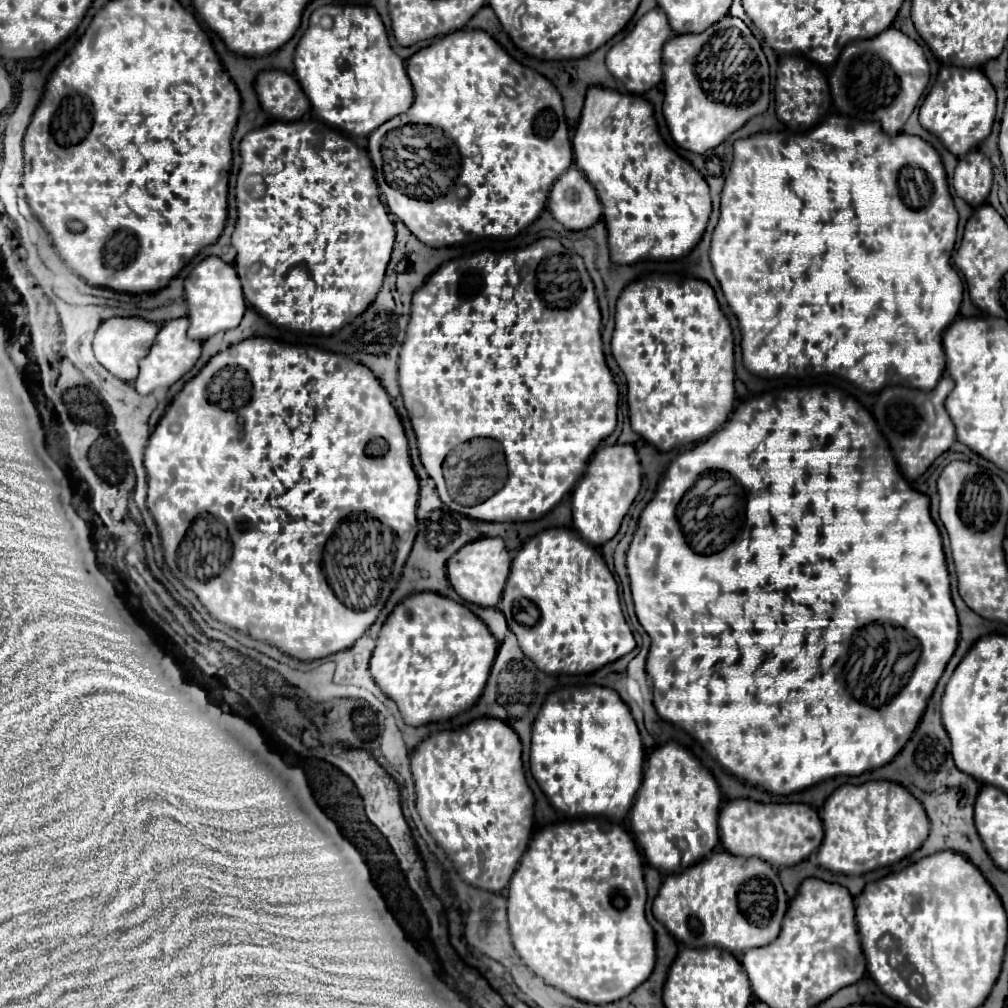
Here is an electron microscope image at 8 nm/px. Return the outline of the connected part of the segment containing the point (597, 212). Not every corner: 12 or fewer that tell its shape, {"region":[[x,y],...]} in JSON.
{"region":[[570,166],[552,186],[548,210],[566,230],[602,216],[592,184]]}

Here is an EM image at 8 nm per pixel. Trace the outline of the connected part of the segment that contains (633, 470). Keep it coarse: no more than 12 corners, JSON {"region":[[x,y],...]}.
{"region":[[602,446],[572,493],[586,544],[620,528],[642,484],[634,446]]}

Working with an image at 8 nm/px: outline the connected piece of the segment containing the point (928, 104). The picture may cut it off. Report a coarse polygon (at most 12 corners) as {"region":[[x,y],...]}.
{"region":[[942,66],[920,124],[964,158],[992,130],[980,68]]}

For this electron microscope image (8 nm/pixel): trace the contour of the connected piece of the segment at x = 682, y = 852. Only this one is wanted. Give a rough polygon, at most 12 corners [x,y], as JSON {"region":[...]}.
{"region":[[658,746],[630,810],[656,870],[718,844],[720,788],[684,746]]}

